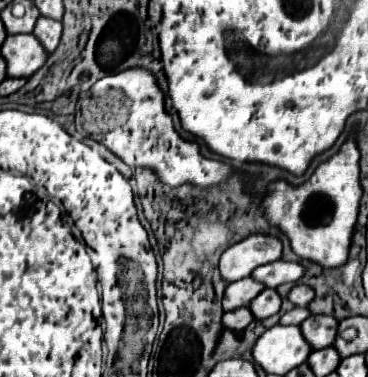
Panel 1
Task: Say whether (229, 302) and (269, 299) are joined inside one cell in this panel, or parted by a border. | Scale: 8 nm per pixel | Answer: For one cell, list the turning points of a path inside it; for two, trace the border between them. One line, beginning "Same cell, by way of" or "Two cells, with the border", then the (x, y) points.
Two cells, with the border (249, 306), (250, 302), (252, 300), (255, 300), (256, 296), (259, 296), (260, 292), (263, 292), (265, 288)

